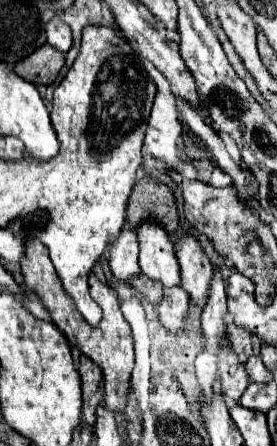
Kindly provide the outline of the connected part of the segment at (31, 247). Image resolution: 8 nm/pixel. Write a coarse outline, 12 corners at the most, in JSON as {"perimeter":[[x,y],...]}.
{"perimeter":[[27,240],[21,272],[53,322],[101,366],[105,406],[125,408],[131,326],[115,288],[91,274],[103,318],[89,326],[49,250]]}

